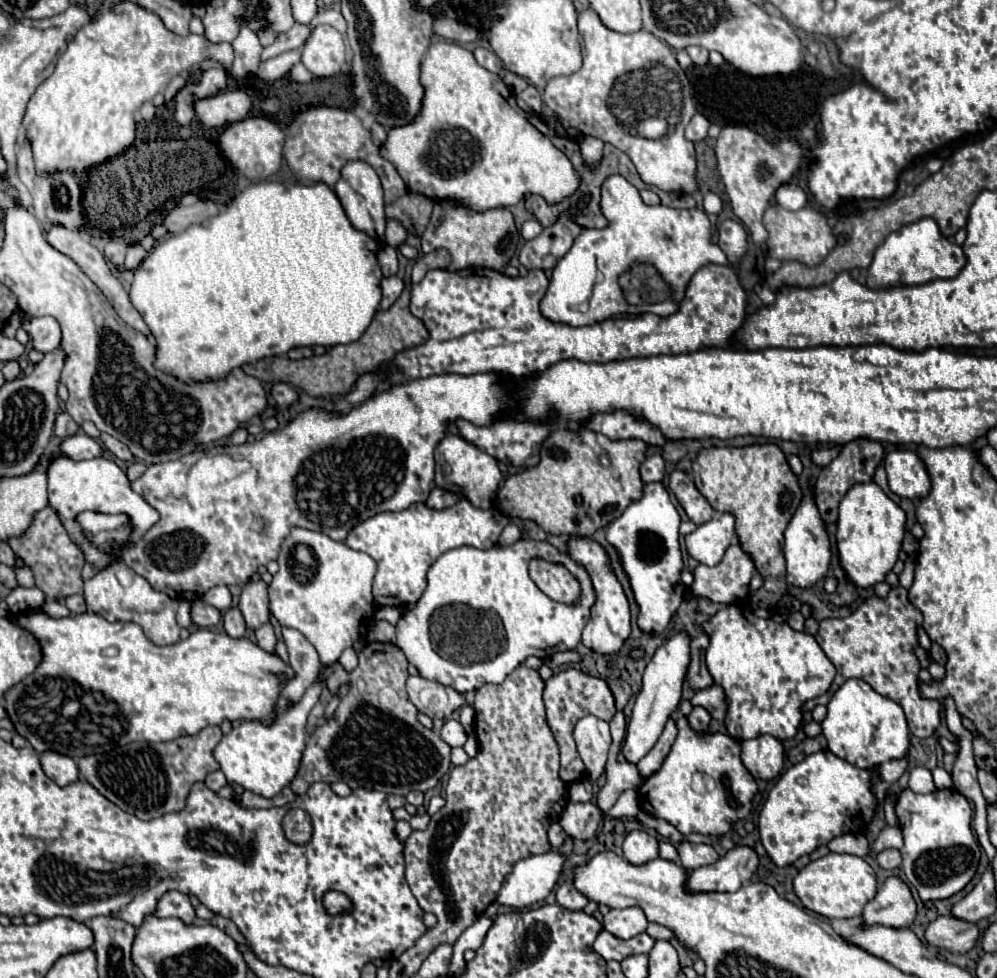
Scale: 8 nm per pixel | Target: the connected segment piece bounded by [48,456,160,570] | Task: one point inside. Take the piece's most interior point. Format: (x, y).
(99, 485)

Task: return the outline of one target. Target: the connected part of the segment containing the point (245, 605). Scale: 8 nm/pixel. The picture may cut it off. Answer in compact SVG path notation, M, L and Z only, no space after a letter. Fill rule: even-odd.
M252 580L244 586L240 596L240 612L250 630L258 630L270 618L268 590L262 580Z

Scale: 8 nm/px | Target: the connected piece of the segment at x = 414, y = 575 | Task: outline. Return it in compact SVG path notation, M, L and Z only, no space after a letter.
M458 500L454 506L444 508L444 510L430 510L424 504L414 504L406 510L400 512L382 512L376 514L374 518L368 518L366 522L360 522L358 526L354 526L354 530L348 534L346 538L346 546L350 546L352 550L360 550L370 554L376 564L378 564L378 572L374 578L374 600L380 606L408 606L408 604L416 604L418 598L424 594L426 590L426 572L428 568L436 562L436 558L440 558L444 552L452 550L452 548L460 548L460 546L474 546L478 550L488 550L496 544L498 536L502 534L504 526L508 524L508 518L498 512L498 510L478 510L474 506L470 506L470 502L466 500Z

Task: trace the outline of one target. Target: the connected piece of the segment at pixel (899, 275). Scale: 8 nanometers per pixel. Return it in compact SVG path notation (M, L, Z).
M924 218L912 224L906 224L898 232L892 232L882 246L876 248L874 260L868 268L868 288L884 288L884 286L914 286L926 284L938 278L956 278L962 266L966 264L966 256L962 248L948 238L942 236L938 224L932 218Z

